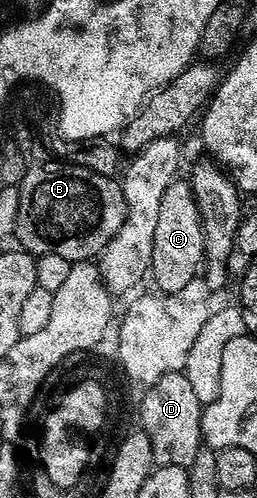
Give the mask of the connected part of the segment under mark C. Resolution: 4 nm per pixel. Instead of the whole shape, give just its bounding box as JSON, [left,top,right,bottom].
[150,179,204,293]

